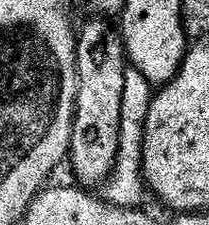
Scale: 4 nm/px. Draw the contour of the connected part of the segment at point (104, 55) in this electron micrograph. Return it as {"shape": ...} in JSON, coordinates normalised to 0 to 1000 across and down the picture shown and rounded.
{"shape":[[[431,84],[416,111],[368,133],[373,204],[373,436],[354,498],[354,560],[335,604],[325,738],[354,764],[378,827],[483,827],[545,756],[574,653],[584,560],[584,444],[593,351],[612,302],[603,218],[584,204],[584,151],[545,129],[522,89]]]}

